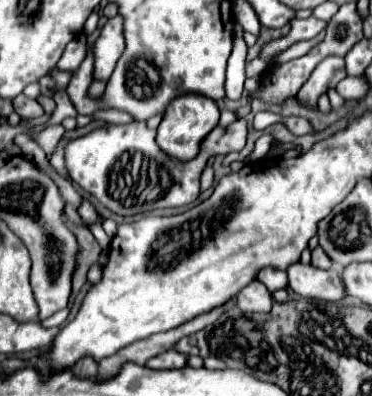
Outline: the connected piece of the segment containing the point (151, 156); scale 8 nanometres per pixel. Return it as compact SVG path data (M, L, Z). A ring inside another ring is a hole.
M237 118L225 130L217 126L211 130L199 154L193 160L177 160L167 156L155 142L155 130L147 128L145 122L131 124L105 124L89 134L67 142L65 146L65 168L73 182L83 190L93 194L103 206L115 214L139 214L149 208L179 208L191 204L199 194L199 176L207 165L207 160L219 154L239 152L245 146L247 120Z

